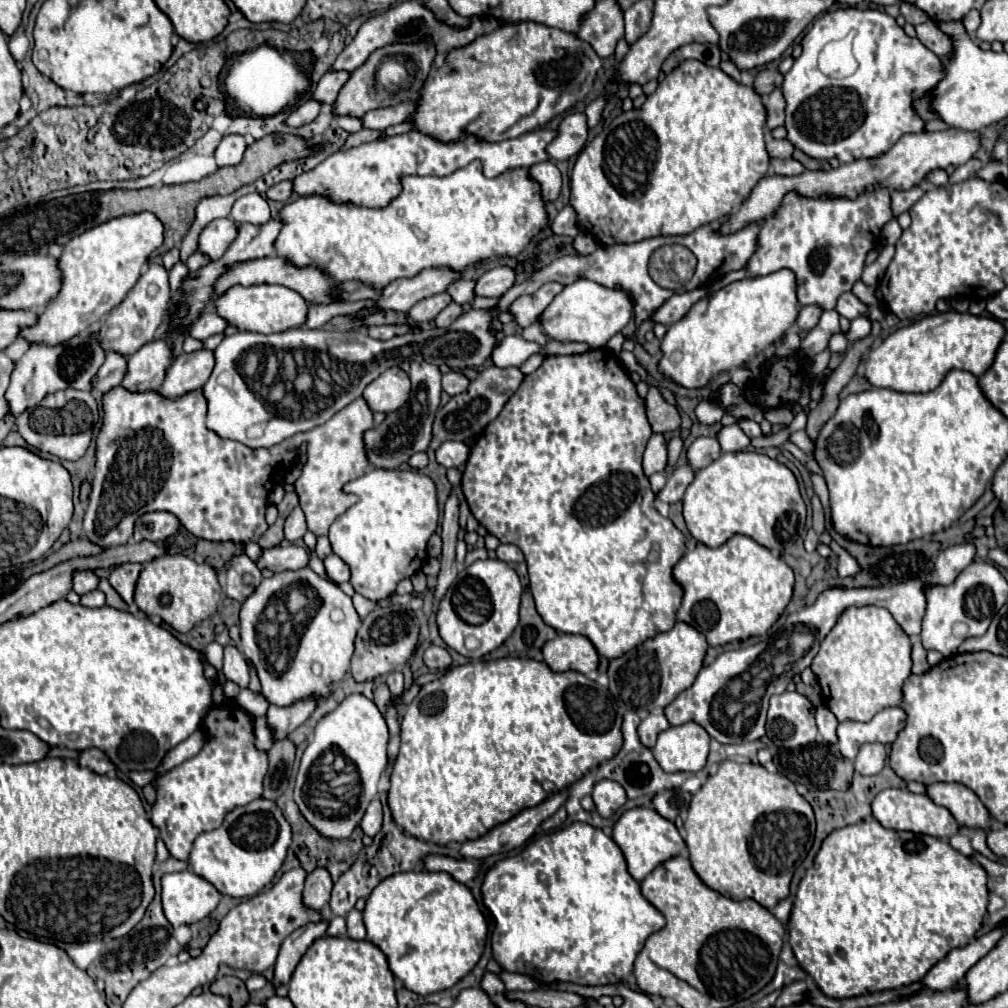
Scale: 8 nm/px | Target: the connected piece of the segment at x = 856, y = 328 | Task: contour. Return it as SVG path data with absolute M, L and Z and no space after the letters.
M863 316L857 318L857 320L851 320L851 326L847 330L847 340L849 342L855 342L859 338L865 338L869 334L869 328L871 328L871 322L865 320Z

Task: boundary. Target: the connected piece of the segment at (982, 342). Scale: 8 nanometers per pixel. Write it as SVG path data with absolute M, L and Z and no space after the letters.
M961 312L929 314L875 344L867 358L861 360L857 374L875 388L889 388L907 394L931 392L953 368L981 376L993 364L995 350L1003 340L1003 334L1003 324L995 318Z

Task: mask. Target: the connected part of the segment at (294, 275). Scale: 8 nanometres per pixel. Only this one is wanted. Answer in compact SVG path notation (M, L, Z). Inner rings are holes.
M267 256L267 258L257 258L257 260L245 260L241 264L233 264L233 268L225 268L225 272L213 284L213 300L223 296L229 288L233 288L237 284L241 284L241 286L281 284L281 286L287 286L287 288L293 288L295 292L299 292L311 306L333 304L333 302L341 302L343 300L339 282L333 280L331 274L327 274L327 272L315 268L315 266L299 268L289 258L281 258L281 256Z

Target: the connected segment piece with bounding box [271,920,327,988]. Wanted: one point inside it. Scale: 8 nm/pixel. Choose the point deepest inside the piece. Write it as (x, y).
(296, 945)

